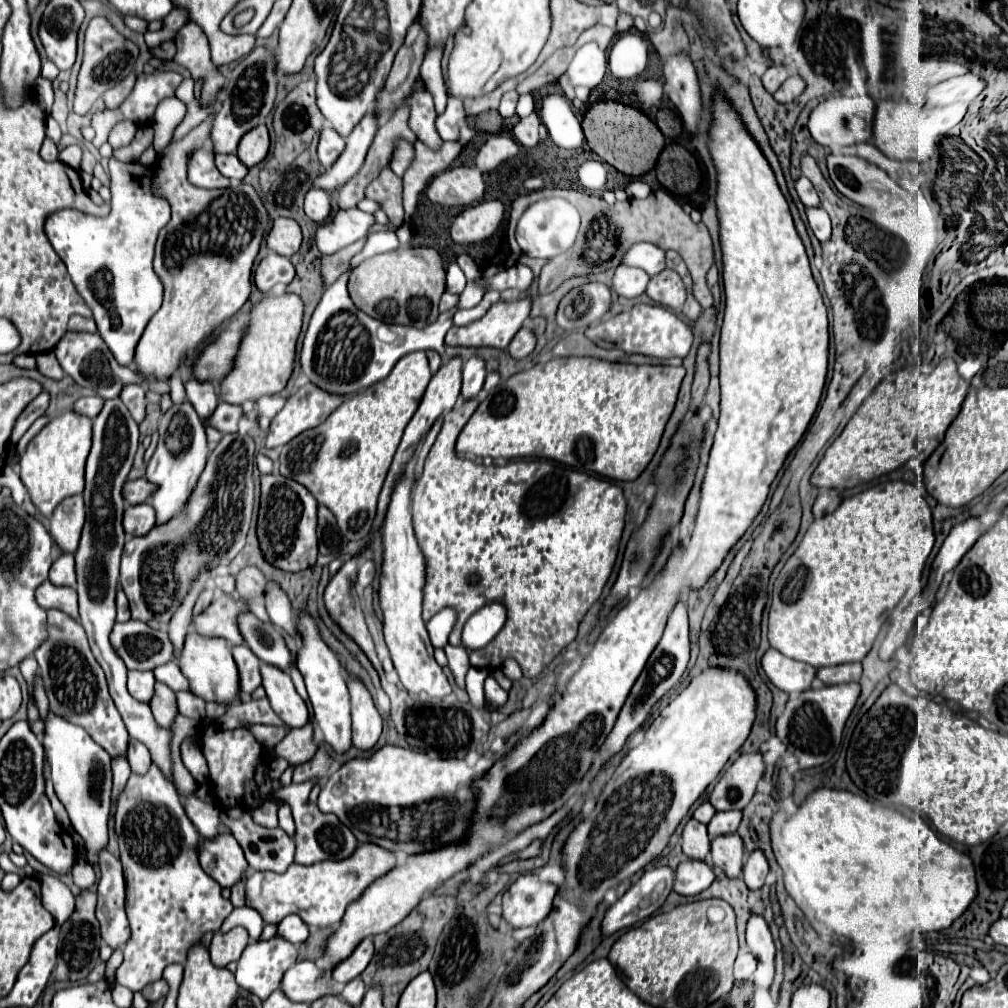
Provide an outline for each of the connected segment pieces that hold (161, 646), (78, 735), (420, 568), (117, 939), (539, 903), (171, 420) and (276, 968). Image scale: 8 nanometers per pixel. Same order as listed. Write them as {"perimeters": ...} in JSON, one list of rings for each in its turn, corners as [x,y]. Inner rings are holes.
{"perimeters":[[[[143,621],[115,623],[111,645],[129,671],[151,671],[173,659],[173,645],[165,631],[155,631]]],[[[49,713],[45,721],[45,737],[43,747],[47,761],[51,765],[51,777],[55,785],[55,793],[65,805],[73,829],[81,835],[85,843],[85,859],[89,865],[99,865],[99,853],[107,849],[107,817],[111,803],[111,757],[103,747],[99,747],[81,727],[59,719]]],[[[403,473],[403,479],[395,483],[395,491],[391,493],[391,503],[387,505],[385,519],[381,523],[381,541],[383,541],[383,565],[379,573],[379,607],[383,611],[383,633],[385,633],[385,643],[391,653],[391,661],[399,673],[402,686],[405,687],[411,697],[417,697],[419,701],[427,701],[427,696],[431,698],[445,697],[451,693],[451,685],[443,673],[443,669],[437,665],[434,658],[434,647],[431,644],[426,624],[421,621],[421,603],[423,603],[423,591],[421,587],[425,585],[427,579],[427,561],[425,555],[417,543],[415,531],[413,531],[413,521],[411,521],[411,493],[415,487],[415,479]]],[[[103,851],[101,853],[101,879],[97,883],[97,909],[95,909],[97,921],[101,923],[101,937],[103,941],[113,949],[123,949],[127,939],[131,939],[131,927],[125,915],[125,879],[123,879],[123,869],[121,861],[113,857],[111,853]]],[[[521,875],[503,893],[503,919],[517,927],[531,927],[547,919],[557,887],[547,881],[539,881],[537,875]]],[[[191,403],[173,405],[159,421],[159,445],[147,465],[147,481],[157,489],[153,491],[149,505],[155,509],[155,527],[161,527],[183,513],[191,491],[207,463],[207,437],[205,427],[191,407]]],[[[273,937],[269,941],[253,941],[239,957],[233,975],[239,987],[265,1001],[275,989],[279,989],[283,971],[287,971],[295,959],[297,945],[287,943],[285,939]]]]}

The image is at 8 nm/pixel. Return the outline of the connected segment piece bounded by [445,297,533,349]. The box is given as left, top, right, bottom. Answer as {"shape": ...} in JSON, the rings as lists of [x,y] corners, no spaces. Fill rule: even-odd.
{"shape":[[[531,297],[519,301],[497,301],[491,309],[477,321],[447,331],[445,343],[465,345],[465,347],[499,347],[505,349],[515,333],[521,329],[531,311]]]}

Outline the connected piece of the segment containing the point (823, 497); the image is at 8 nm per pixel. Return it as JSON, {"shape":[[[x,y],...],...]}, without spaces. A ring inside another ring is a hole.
{"shape":[[[827,489],[827,491],[823,491],[823,493],[817,495],[811,511],[813,511],[813,517],[823,517],[823,515],[833,513],[839,505],[841,505],[841,493],[839,493],[839,489]]]}

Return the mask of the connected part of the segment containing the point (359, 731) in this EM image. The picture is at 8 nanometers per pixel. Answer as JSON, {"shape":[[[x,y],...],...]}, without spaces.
{"shape":[[[347,677],[347,687],[351,693],[351,705],[353,705],[353,745],[361,751],[371,751],[375,743],[381,737],[381,715],[377,713],[373,699],[365,685],[355,679]]]}

